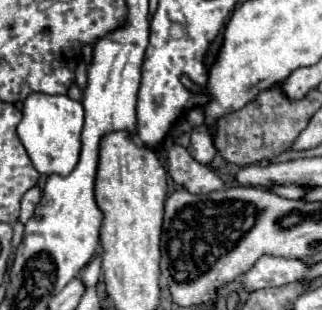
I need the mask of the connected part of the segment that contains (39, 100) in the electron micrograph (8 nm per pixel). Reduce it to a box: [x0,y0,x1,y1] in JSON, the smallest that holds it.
[16,92,84,176]

